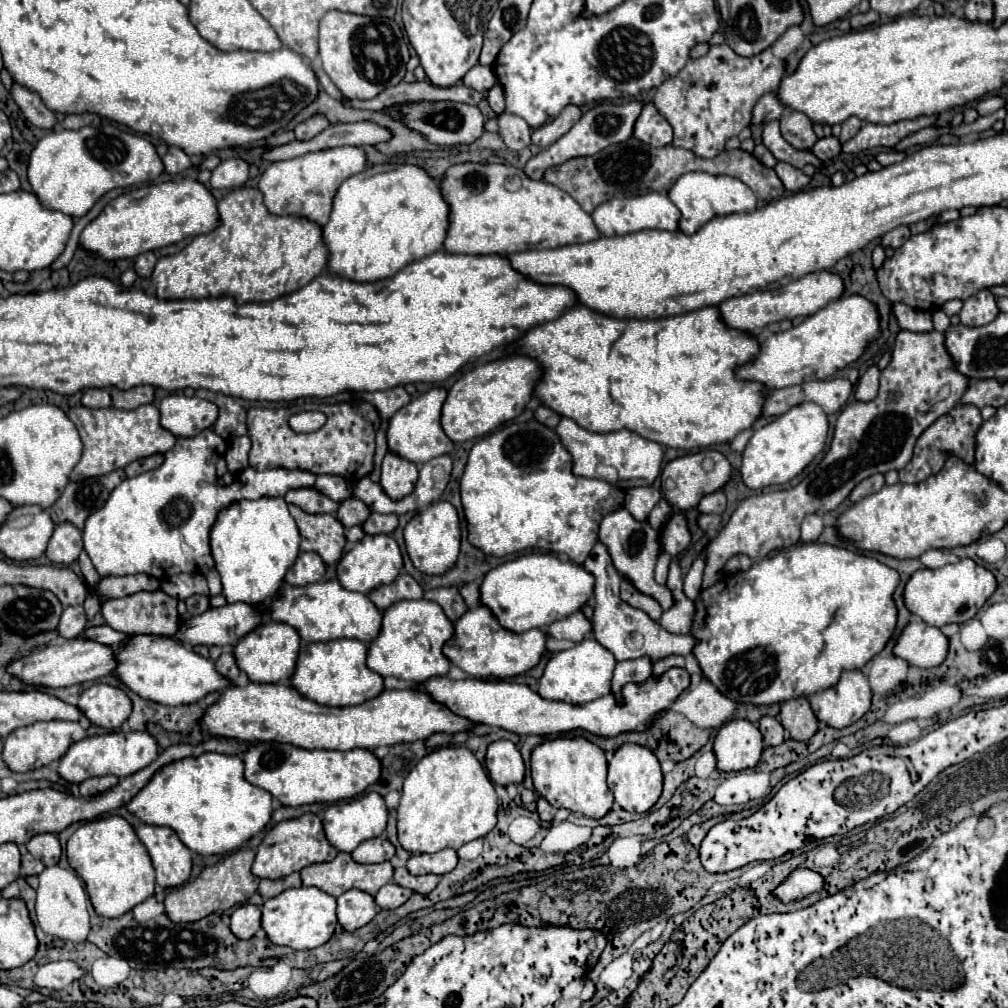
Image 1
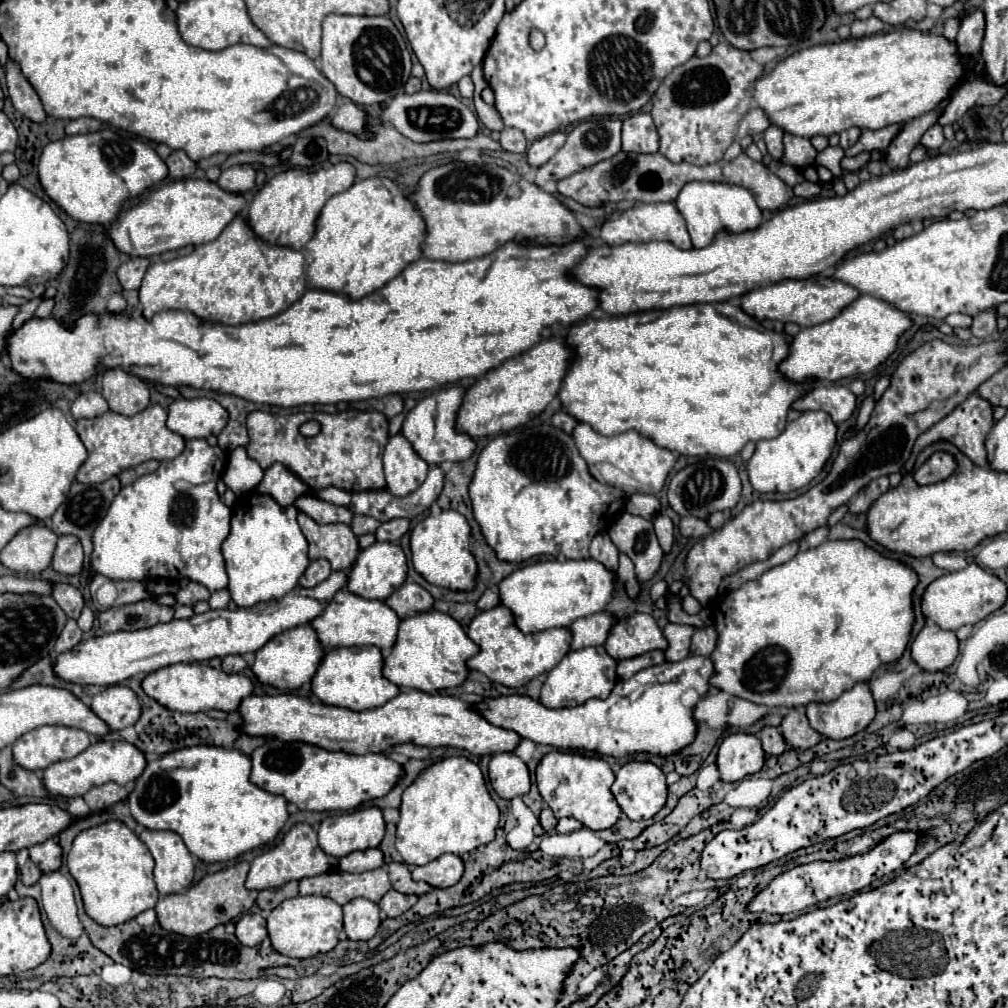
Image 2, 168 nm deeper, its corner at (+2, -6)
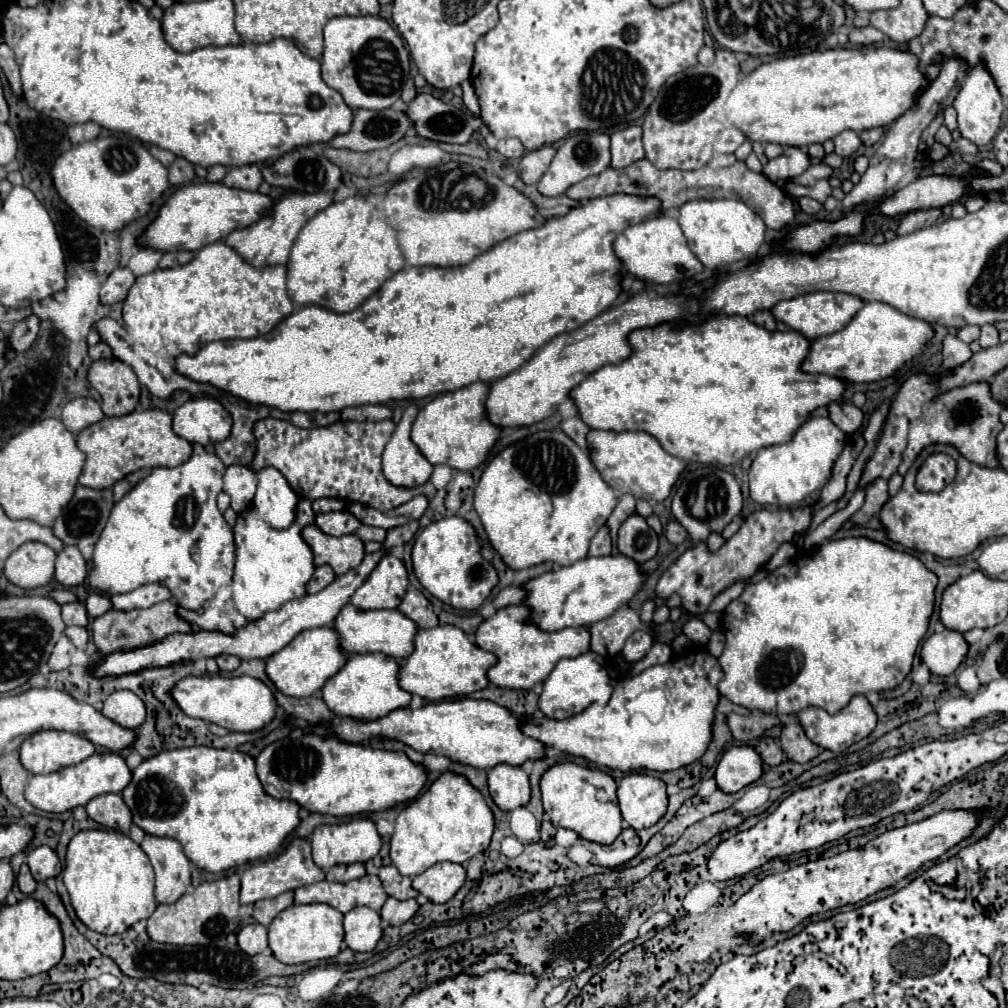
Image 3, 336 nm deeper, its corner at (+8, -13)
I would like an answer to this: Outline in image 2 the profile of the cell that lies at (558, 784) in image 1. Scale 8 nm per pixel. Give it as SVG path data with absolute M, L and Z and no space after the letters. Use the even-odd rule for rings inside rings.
M552 751L540 761L536 769L536 783L542 799L550 805L558 819L574 817L584 827L602 831L614 827L620 817L620 805L610 791L614 783L614 773L602 757L584 757L580 753Z

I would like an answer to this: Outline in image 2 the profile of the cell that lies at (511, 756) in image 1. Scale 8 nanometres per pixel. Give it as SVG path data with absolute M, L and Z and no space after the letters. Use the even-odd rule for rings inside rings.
M496 753L490 761L490 785L502 799L514 799L530 791L530 773L526 763L514 753Z

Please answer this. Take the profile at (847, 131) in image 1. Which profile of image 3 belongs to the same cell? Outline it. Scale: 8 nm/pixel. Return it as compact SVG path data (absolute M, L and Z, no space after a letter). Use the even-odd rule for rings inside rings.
M844 130L842 134L838 134L834 138L834 144L836 144L836 154L838 156L852 156L860 148L860 138L852 130Z

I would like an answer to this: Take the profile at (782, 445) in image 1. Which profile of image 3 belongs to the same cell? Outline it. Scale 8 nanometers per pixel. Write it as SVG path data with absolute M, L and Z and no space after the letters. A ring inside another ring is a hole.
M808 418L792 436L790 442L766 446L758 450L752 460L750 478L750 498L758 504L778 504L792 506L804 500L814 490L822 488L832 472L832 466L846 444L846 434L832 424L828 418Z

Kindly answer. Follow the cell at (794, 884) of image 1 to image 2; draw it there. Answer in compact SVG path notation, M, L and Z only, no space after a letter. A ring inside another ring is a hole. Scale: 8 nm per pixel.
M896 831L864 855L854 855L854 857L840 859L840 861L812 861L806 865L798 865L798 867L774 877L768 883L768 887L758 891L758 895L748 903L746 911L784 915L784 913L794 913L794 911L806 909L810 905L822 903L836 895L860 893L872 881L882 879L884 875L900 869L910 859L910 855L916 851L918 841L920 841L918 831Z

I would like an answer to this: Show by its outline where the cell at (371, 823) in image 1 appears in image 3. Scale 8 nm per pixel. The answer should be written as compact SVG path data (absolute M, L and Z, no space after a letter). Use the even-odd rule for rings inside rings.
M354 818L344 824L334 826L318 826L312 836L312 858L316 866L328 870L336 864L352 864L352 862L368 862L372 860L380 850L380 834L376 830L376 824L370 818Z

